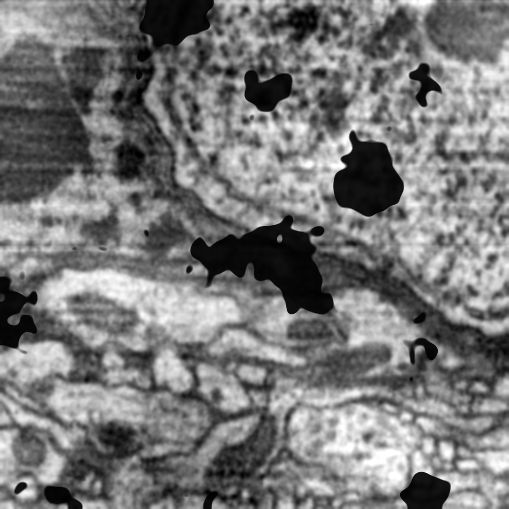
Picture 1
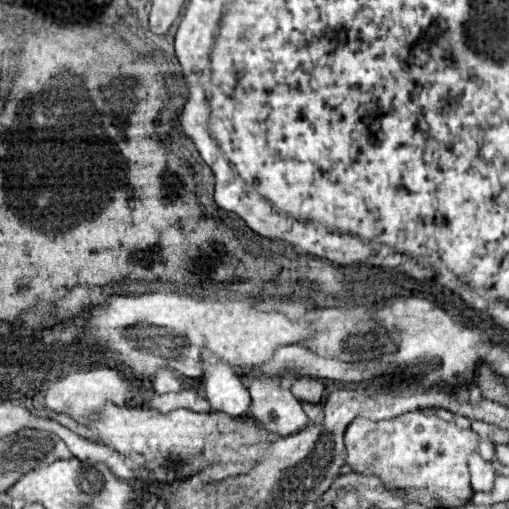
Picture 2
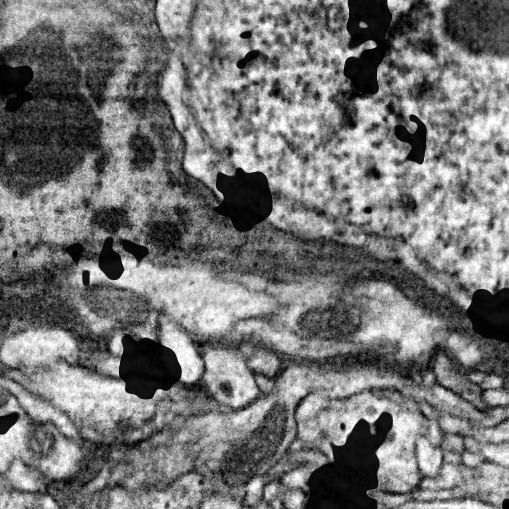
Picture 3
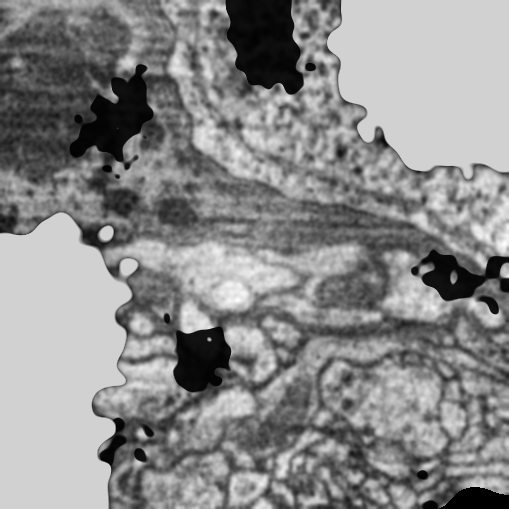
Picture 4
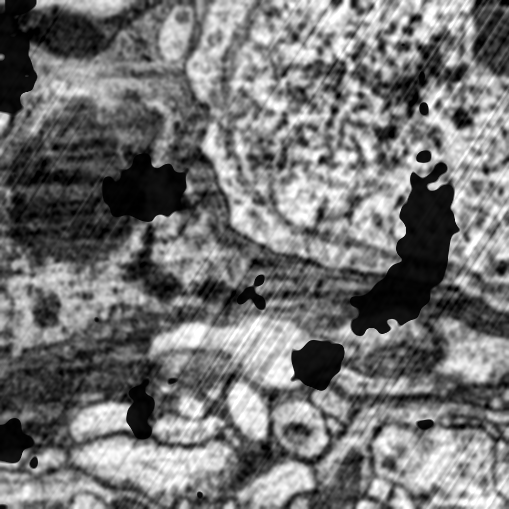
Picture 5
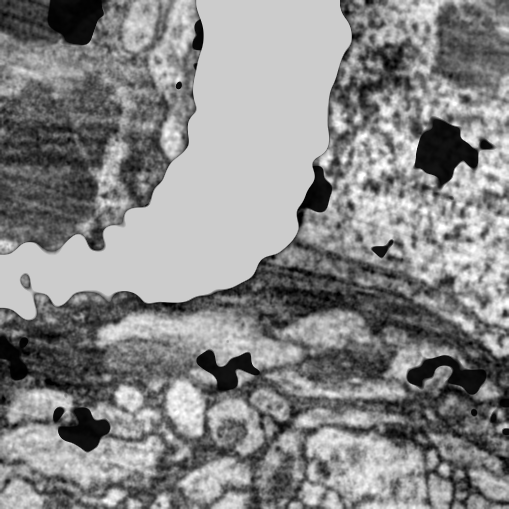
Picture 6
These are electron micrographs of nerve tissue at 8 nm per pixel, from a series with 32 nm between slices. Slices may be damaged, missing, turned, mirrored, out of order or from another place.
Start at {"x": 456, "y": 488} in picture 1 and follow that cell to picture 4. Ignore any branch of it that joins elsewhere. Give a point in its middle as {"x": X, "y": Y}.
{"x": 475, "y": 436}

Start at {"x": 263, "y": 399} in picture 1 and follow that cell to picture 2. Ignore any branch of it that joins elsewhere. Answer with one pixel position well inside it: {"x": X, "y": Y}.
{"x": 316, "y": 413}

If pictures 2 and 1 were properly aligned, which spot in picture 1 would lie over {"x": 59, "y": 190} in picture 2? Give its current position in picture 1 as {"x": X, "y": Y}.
{"x": 17, "y": 158}

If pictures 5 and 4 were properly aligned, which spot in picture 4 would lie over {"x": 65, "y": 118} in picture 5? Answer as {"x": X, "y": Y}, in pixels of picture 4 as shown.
{"x": 34, "y": 28}

